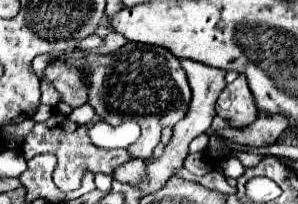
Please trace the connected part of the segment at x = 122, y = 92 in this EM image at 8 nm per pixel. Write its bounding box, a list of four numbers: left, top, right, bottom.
[56,42,192,160]

